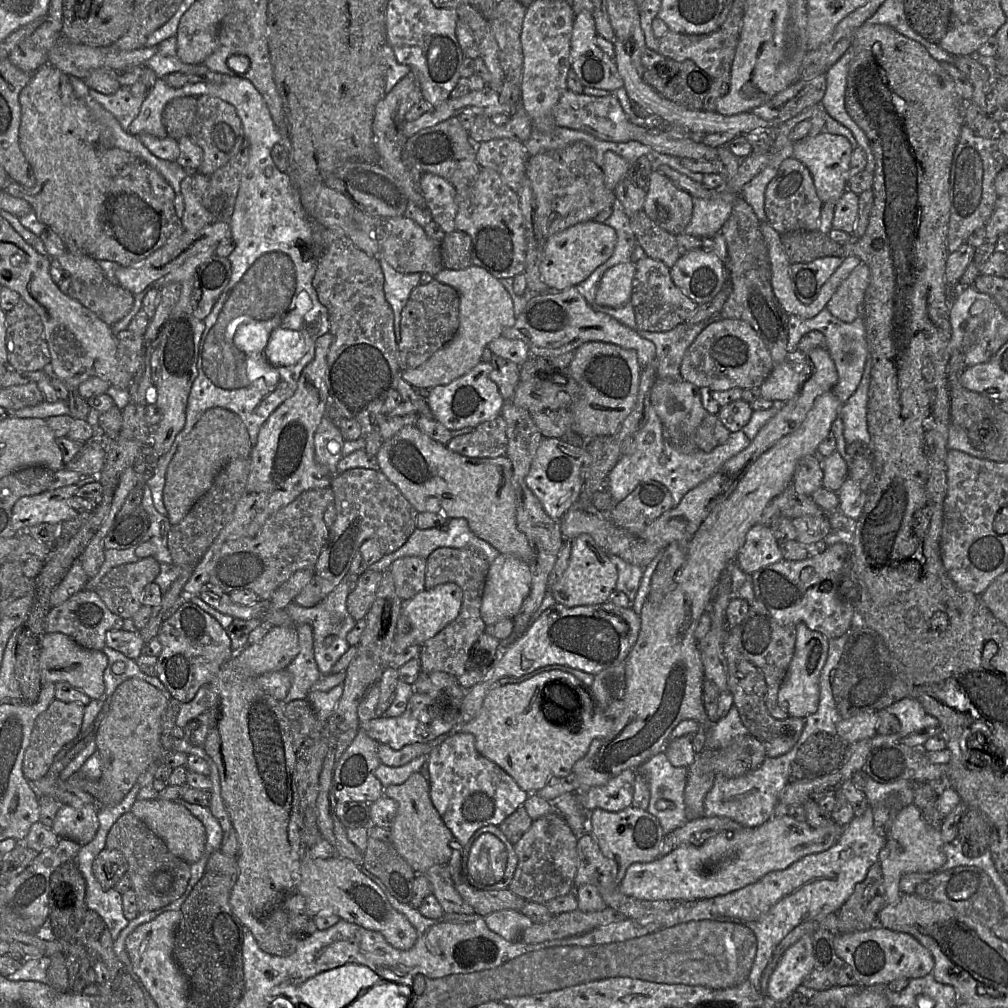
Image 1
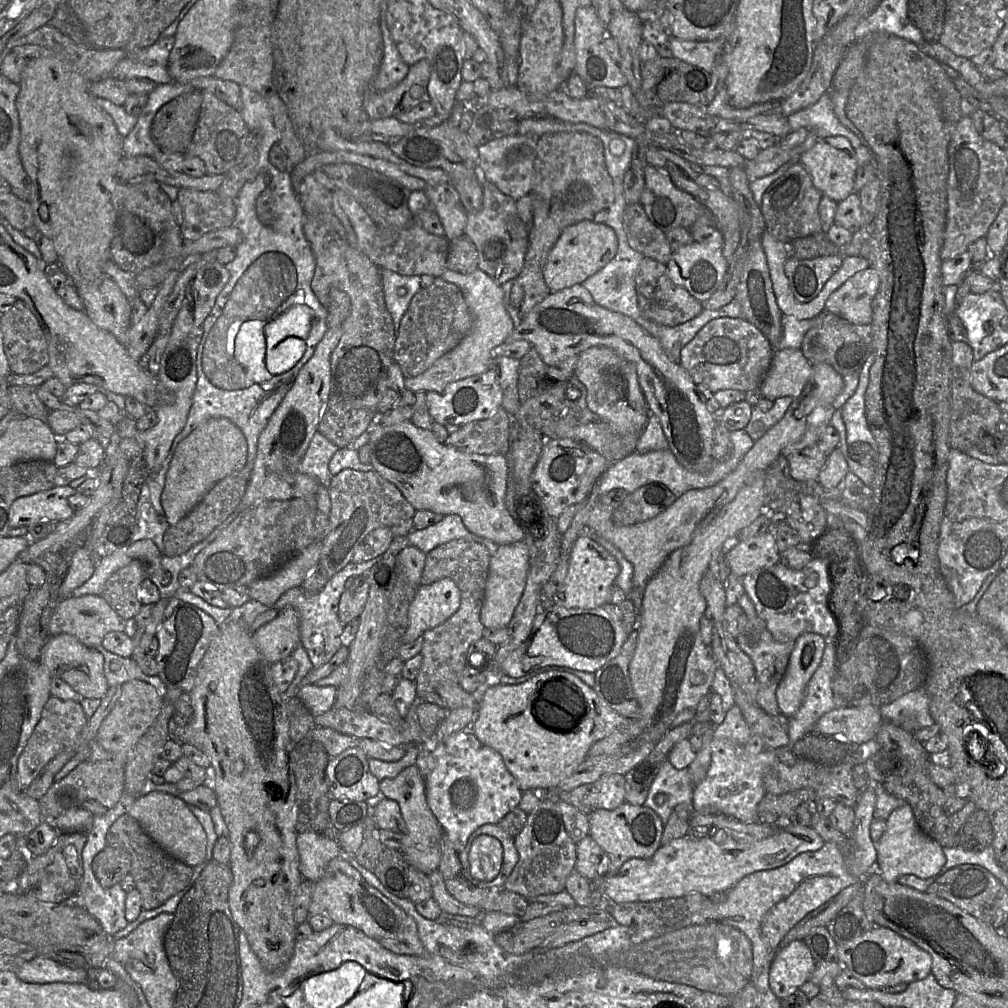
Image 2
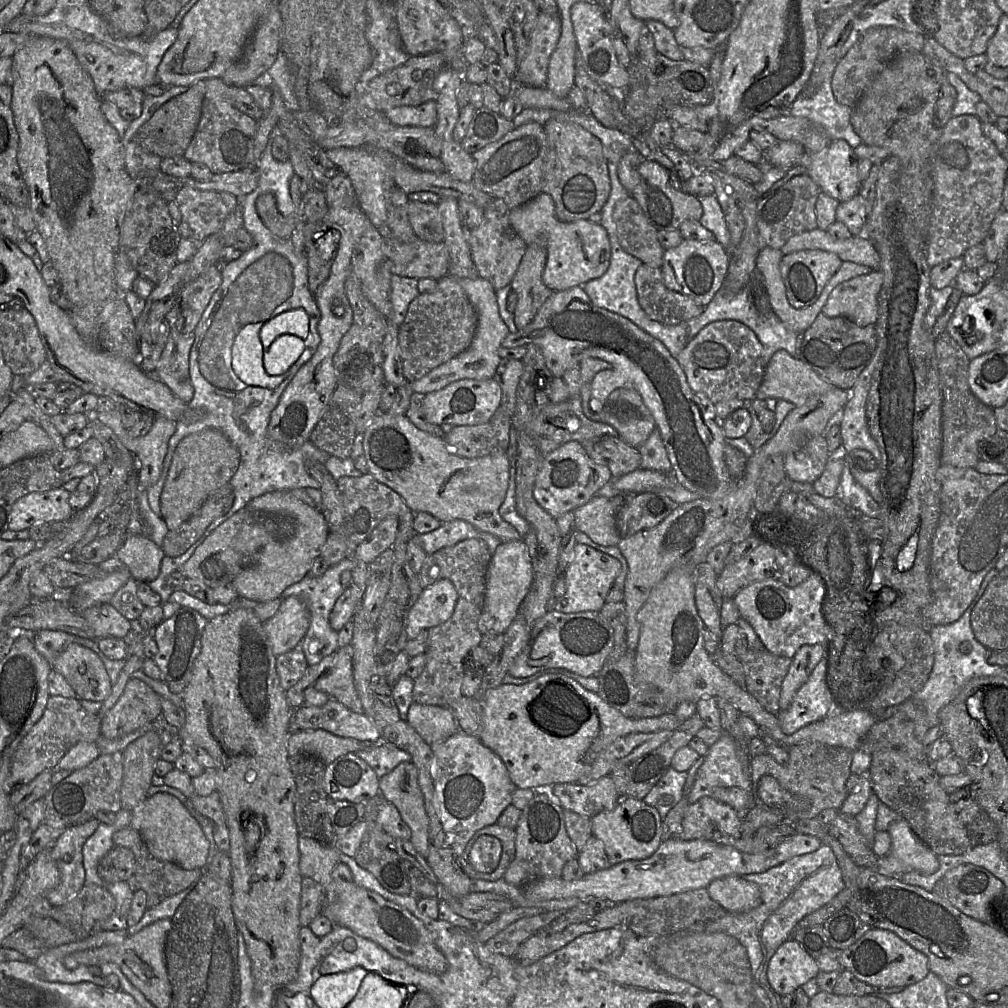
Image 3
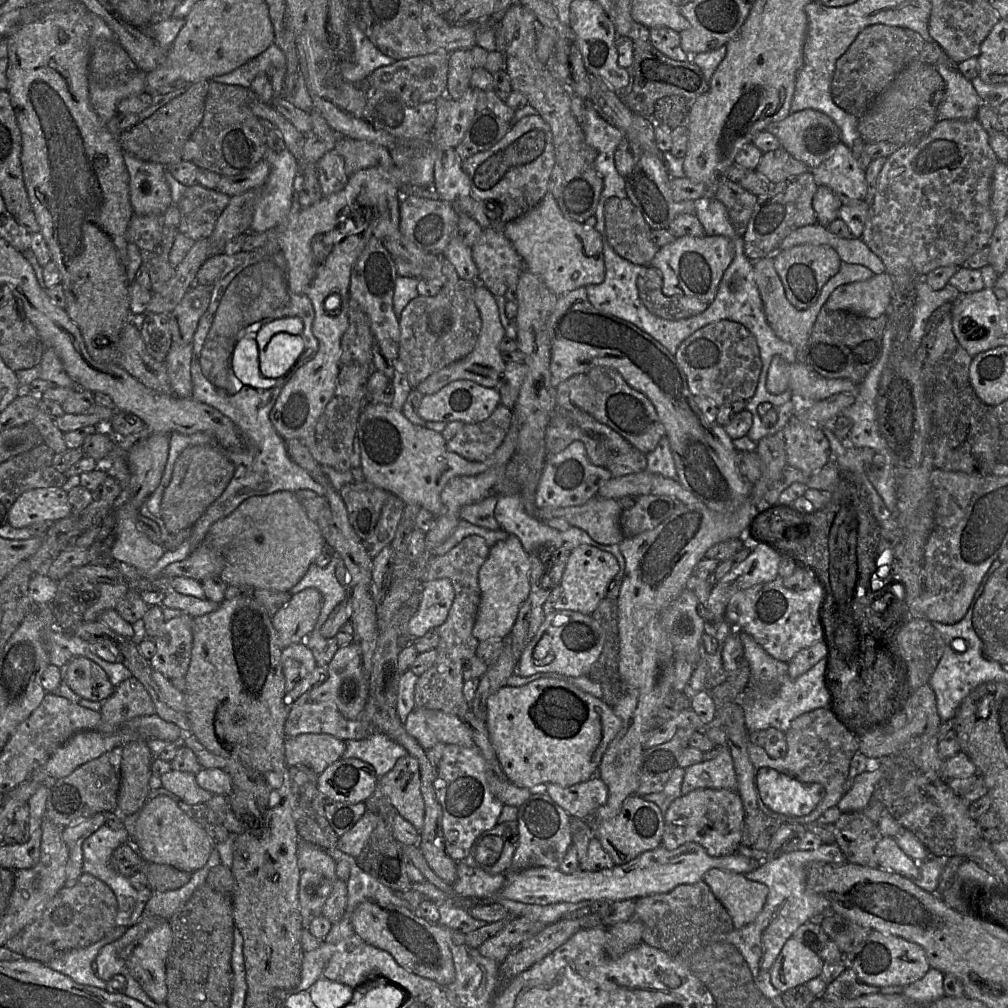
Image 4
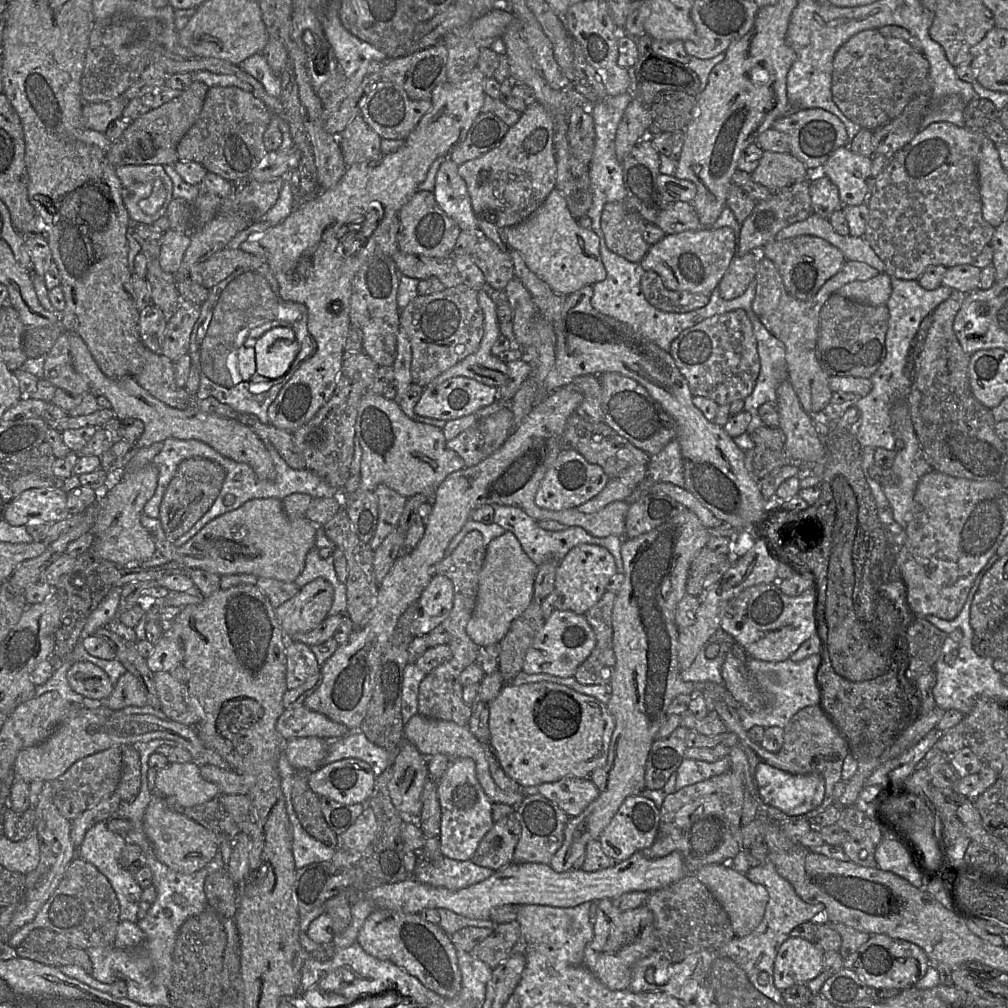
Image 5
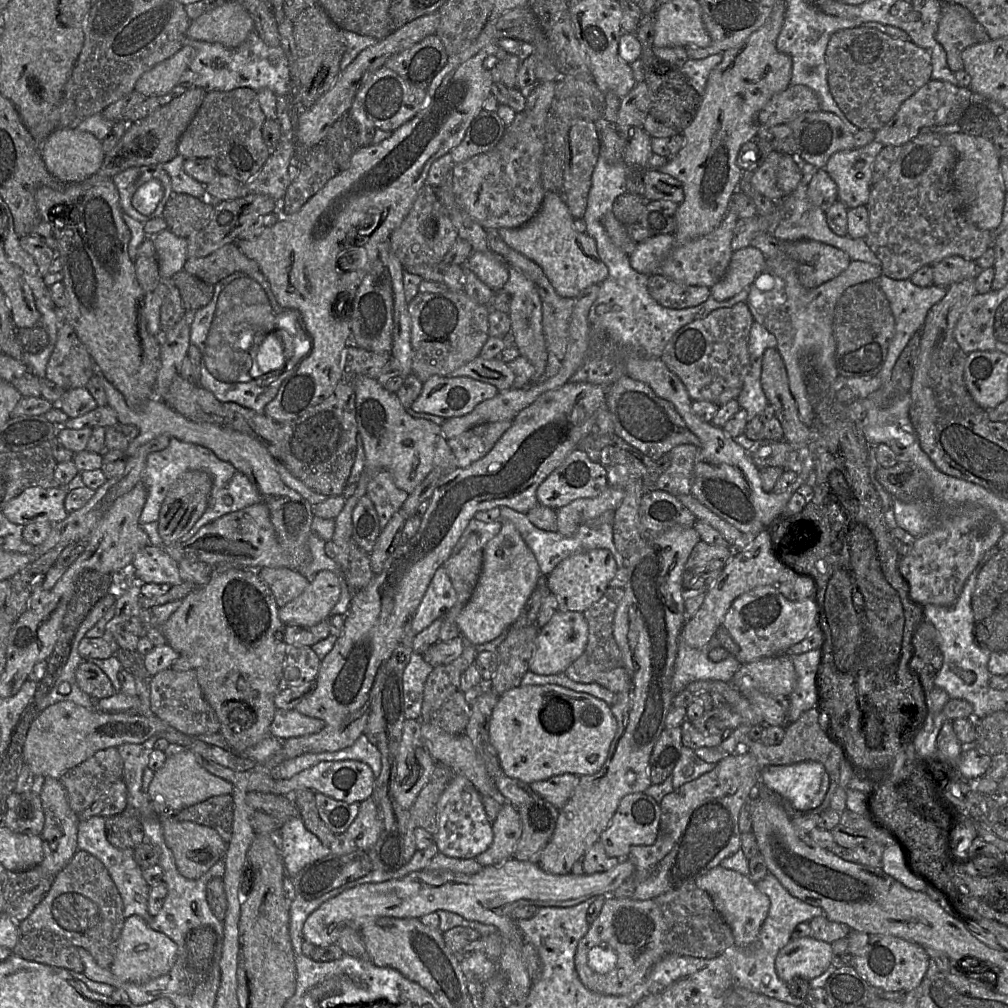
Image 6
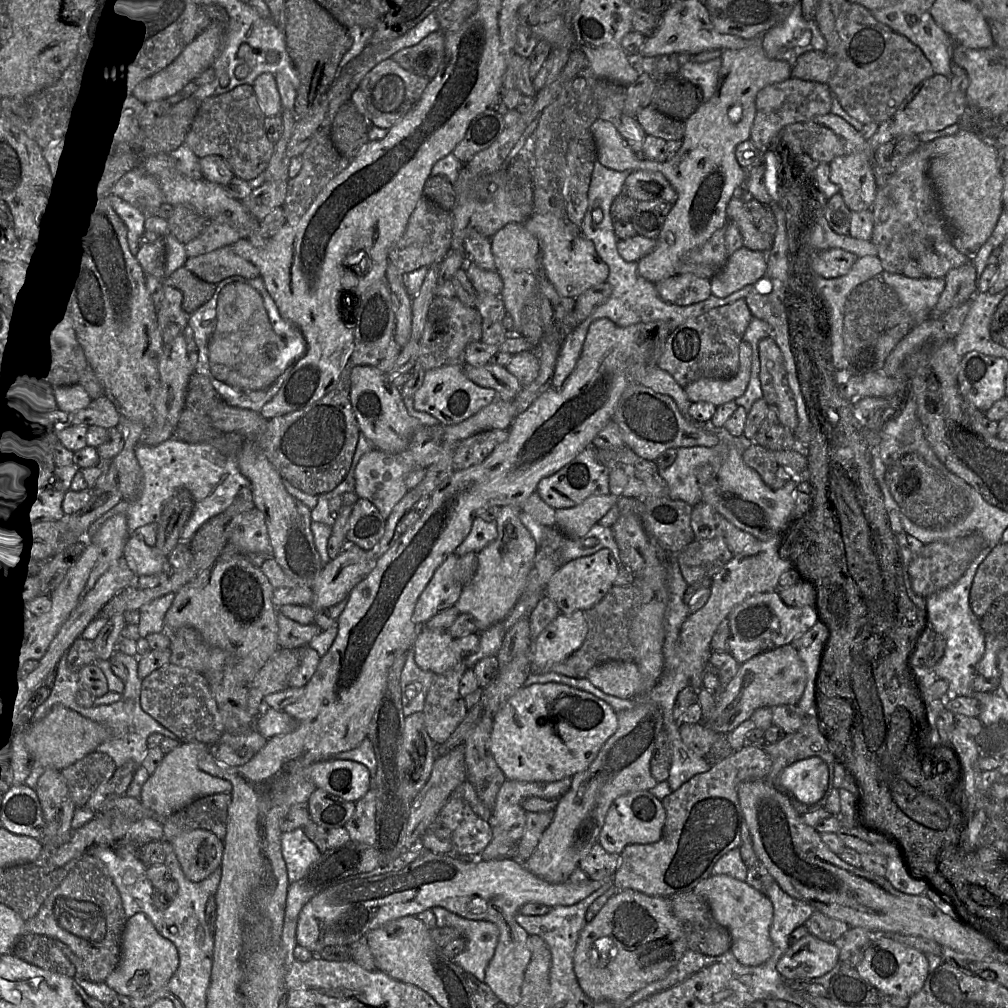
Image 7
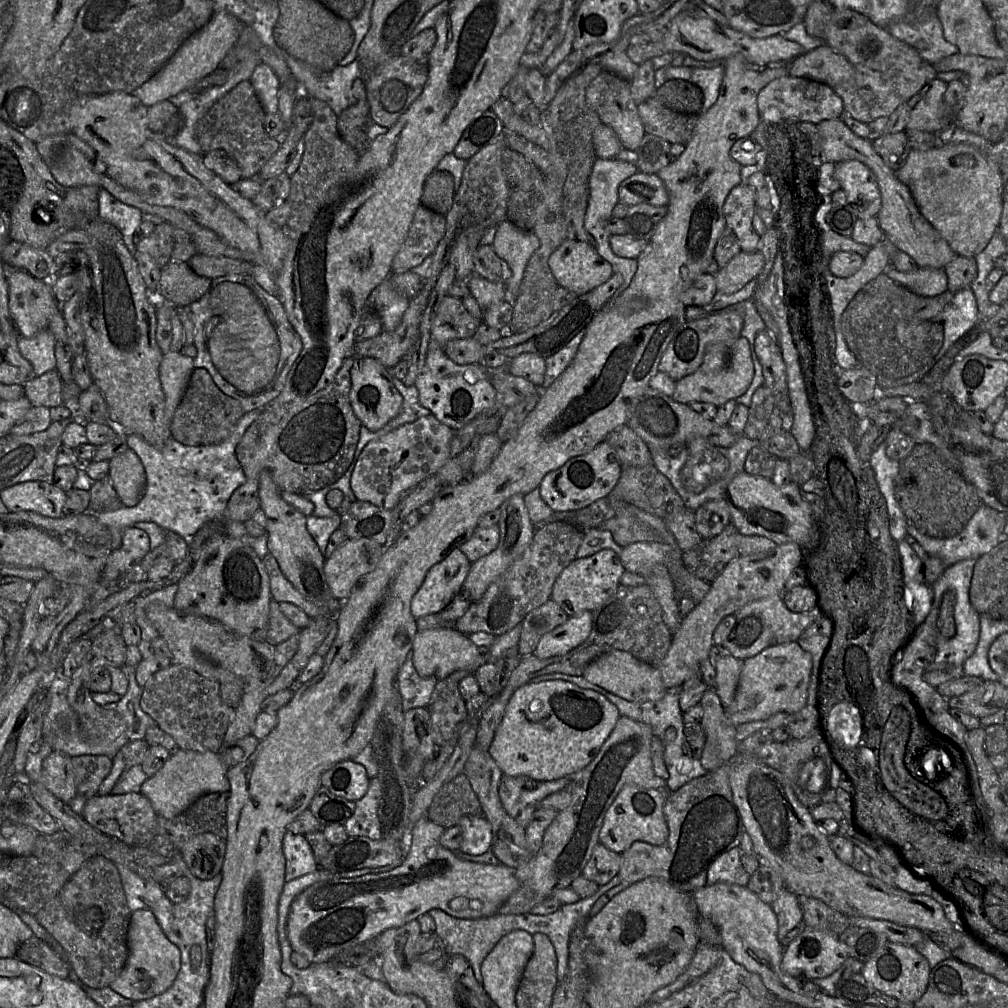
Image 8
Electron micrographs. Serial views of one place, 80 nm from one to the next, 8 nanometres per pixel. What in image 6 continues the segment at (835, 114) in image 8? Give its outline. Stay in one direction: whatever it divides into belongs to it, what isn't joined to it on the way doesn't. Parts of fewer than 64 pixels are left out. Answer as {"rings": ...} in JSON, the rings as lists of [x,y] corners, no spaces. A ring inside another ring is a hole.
{"rings":[[[790,84],[784,91],[775,94],[759,112],[758,116],[759,129],[754,141],[759,147],[761,153],[759,166],[762,164],[765,157],[773,151],[770,143],[770,128],[781,124],[787,124],[805,112],[814,112],[819,110],[820,102],[817,95],[812,89],[805,85]]]}

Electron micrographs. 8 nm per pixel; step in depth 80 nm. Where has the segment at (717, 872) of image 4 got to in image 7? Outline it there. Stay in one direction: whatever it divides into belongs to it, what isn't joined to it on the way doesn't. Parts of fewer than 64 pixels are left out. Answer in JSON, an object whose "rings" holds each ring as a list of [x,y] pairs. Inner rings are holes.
{"rings":[[[711,875],[692,890],[708,904],[714,919],[725,927],[731,936],[730,951],[745,966],[758,966],[766,962],[773,952],[769,931],[773,919],[773,905],[761,892],[745,881],[728,875]]]}

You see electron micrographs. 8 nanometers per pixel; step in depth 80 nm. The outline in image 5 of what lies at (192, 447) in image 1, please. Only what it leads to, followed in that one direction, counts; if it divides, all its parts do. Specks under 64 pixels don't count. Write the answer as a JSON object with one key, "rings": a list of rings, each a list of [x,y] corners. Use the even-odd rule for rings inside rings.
{"rings":[[[194,457],[180,463],[160,505],[160,521],[167,540],[174,542],[211,508],[226,477],[225,469],[215,461]]]}

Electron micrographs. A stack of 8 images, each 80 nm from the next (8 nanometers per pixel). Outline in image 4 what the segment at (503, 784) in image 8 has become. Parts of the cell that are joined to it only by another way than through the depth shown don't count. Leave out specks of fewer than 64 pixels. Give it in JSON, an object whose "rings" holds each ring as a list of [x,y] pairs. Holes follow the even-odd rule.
{"rings":[[[597,775],[571,786],[547,784],[543,791],[570,817],[580,819],[590,819],[608,799],[608,788]],[[517,820],[497,823],[477,837],[463,861],[489,874],[503,874],[511,865],[517,844]]]}

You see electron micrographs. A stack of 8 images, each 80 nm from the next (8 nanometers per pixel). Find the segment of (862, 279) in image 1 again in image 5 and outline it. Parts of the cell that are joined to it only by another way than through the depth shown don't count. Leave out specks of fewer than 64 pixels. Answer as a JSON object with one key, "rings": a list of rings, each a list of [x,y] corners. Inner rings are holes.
{"rings":[[[882,272],[865,281],[847,283],[836,293],[862,304],[879,306],[886,305],[891,291],[891,277],[886,272]]]}

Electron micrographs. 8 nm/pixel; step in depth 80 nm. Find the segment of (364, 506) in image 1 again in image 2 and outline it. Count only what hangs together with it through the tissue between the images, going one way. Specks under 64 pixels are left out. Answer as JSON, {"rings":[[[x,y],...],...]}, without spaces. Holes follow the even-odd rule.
{"rings":[[[345,469],[332,477],[328,487],[331,512],[328,533],[323,538],[319,564],[329,578],[352,562],[357,547],[372,531],[381,527],[390,528],[394,538],[407,537],[414,529],[416,510],[401,491],[383,478],[377,471]]]}

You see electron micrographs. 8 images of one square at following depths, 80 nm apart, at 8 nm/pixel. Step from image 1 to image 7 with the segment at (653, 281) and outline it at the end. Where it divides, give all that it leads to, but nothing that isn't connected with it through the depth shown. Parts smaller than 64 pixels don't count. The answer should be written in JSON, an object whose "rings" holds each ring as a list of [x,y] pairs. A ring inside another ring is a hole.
{"rings":[[[680,273],[655,283],[659,296],[666,302],[688,306],[712,295],[711,280],[692,273]]]}

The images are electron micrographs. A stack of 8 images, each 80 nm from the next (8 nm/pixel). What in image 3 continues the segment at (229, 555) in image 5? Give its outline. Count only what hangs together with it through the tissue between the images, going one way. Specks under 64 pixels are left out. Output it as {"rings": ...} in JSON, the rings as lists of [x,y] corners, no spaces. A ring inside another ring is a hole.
{"rings":[[[289,490],[273,491],[255,497],[248,507],[263,513],[283,514],[295,522],[290,536],[268,543],[258,554],[257,561],[242,569],[231,582],[239,596],[256,602],[267,602],[281,597],[288,587],[300,582],[309,573],[313,562],[320,556],[330,531],[320,510],[308,506]]]}

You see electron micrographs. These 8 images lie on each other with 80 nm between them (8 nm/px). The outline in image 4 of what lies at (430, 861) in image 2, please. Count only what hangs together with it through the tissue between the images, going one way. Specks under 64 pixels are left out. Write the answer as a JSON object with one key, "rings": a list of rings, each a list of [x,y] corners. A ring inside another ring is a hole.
{"rings":[[[409,754],[400,757],[394,767],[379,778],[379,783],[394,810],[421,833],[425,809],[417,759]]]}

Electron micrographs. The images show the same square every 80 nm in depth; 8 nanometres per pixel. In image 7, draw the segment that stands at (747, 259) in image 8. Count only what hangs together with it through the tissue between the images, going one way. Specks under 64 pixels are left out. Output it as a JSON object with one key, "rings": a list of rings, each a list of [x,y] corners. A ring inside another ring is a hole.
{"rings":[[[742,246],[728,257],[724,268],[711,279],[711,292],[719,298],[729,296],[747,285],[754,285],[765,275],[766,268],[766,253]]]}

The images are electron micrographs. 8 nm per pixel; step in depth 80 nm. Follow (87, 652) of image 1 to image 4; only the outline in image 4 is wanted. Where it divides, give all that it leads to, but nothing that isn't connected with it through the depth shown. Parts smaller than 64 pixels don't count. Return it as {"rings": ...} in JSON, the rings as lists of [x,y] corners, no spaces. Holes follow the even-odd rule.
{"rings":[[[75,657],[62,669],[62,680],[78,696],[104,702],[114,691],[106,672],[86,657]]]}

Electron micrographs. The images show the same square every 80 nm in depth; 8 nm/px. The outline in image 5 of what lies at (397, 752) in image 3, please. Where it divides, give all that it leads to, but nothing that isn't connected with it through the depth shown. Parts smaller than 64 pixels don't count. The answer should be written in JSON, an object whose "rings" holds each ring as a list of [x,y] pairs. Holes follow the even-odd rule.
{"rings":[[[356,730],[339,739],[330,740],[324,763],[345,758],[357,758],[368,763],[377,777],[393,765],[395,753],[377,746],[361,730]]]}

